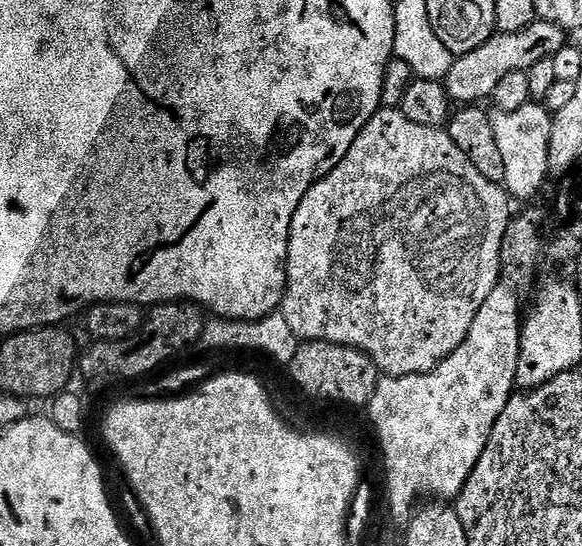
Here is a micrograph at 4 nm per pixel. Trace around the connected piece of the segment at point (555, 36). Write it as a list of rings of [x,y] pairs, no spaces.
[[[540,21],[532,23],[519,33],[494,33],[479,49],[455,59],[450,75],[444,80],[445,88],[454,104],[484,104],[484,99],[488,100],[495,93],[503,77],[508,77],[516,71],[528,73],[537,62],[552,59],[566,46],[566,32],[553,24]]]

